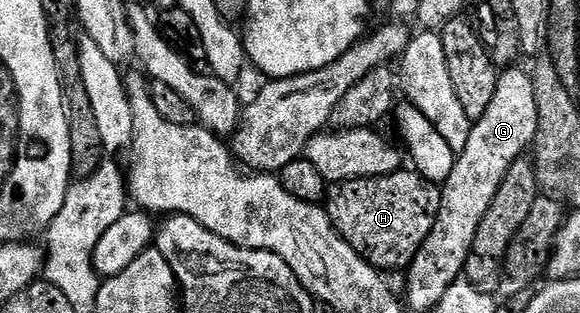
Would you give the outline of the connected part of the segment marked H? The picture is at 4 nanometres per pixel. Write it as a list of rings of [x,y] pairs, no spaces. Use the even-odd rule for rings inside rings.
[[[400,170],[388,176],[374,176],[368,180],[345,180],[335,182],[328,187],[325,197],[327,216],[336,230],[357,250],[357,254],[370,262],[374,268],[384,273],[406,270],[411,267],[417,250],[421,250],[421,242],[429,238],[429,230],[433,230],[433,222],[437,218],[437,210],[443,197],[440,185],[427,180],[417,171]]]

